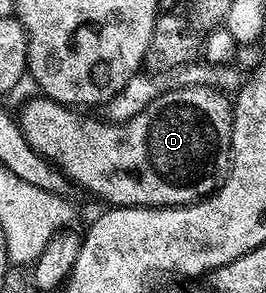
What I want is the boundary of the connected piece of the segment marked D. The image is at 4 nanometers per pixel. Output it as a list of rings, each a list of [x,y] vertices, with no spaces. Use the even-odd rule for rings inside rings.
[[[176,87],[173,91],[161,90],[155,99],[144,106],[142,113],[138,113],[134,118],[128,119],[119,125],[109,125],[102,123],[86,123],[71,106],[63,103],[55,103],[54,100],[47,97],[40,99],[29,98],[24,108],[18,114],[18,124],[26,141],[32,146],[32,149],[46,159],[49,163],[58,167],[73,184],[85,187],[92,194],[100,199],[105,199],[105,204],[112,207],[187,207],[189,203],[199,203],[201,199],[208,198],[220,188],[220,184],[228,175],[228,169],[232,165],[232,113],[234,110],[230,99],[227,99],[220,91],[215,91],[212,87]]]

